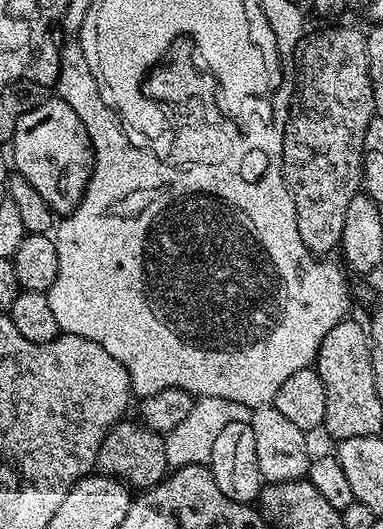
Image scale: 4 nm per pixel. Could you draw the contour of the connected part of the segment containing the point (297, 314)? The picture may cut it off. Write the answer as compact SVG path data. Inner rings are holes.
M74 39L63 47L62 58L58 61L56 96L68 103L72 111L76 111L80 123L84 123L84 131L88 131L90 146L94 148L94 170L82 202L76 211L65 214L57 222L52 233L56 243L58 274L46 298L52 307L52 315L56 315L59 330L100 343L100 347L104 347L112 359L128 370L131 390L139 398L151 397L165 389L182 389L195 398L215 396L246 404L250 410L271 404L288 375L311 368L317 362L324 335L328 335L336 323L347 320L350 297L352 301L352 289L346 286L347 274L341 268L338 270L336 266L329 265L326 259L319 259L308 247L304 247L304 239L300 239L300 227L296 227L296 207L282 174L282 145L268 145L263 141L258 145L250 145L246 154L235 156L234 162L238 164L238 169L217 169L214 163L209 163L206 166L197 165L194 173L181 173L170 161L162 161L152 155L149 149L137 149L128 139L121 119L108 107L108 103L104 103L104 95L100 95L96 75L92 75L92 67L88 67L88 59L84 59L83 46ZM244 163L250 163L252 173L258 169L258 173L254 173L254 177L258 177L256 181L264 181L264 177L268 181L268 177L274 177L274 187L264 189L264 185L254 185L250 189L212 189L212 179L244 179Z

